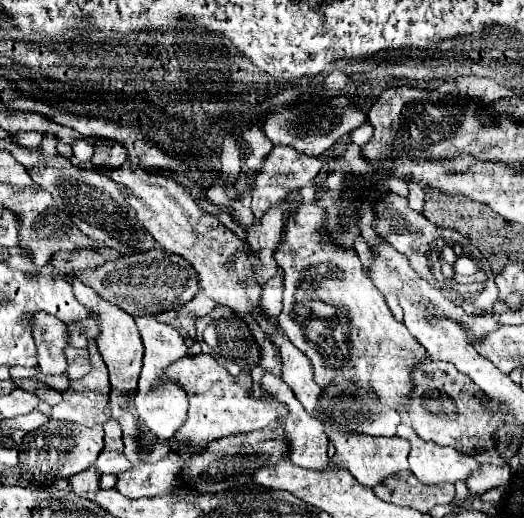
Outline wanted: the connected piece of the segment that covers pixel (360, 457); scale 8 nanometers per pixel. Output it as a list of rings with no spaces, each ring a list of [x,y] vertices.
[[[330,427],[326,429],[326,435],[336,447],[336,455],[332,457],[332,465],[350,471],[366,487],[376,485],[378,481],[384,479],[384,475],[392,475],[392,473],[408,469],[406,457],[408,457],[410,445],[408,445],[406,439],[400,439],[400,437],[368,437],[368,435],[330,429]]]

